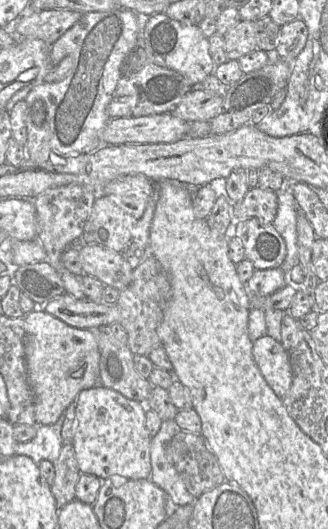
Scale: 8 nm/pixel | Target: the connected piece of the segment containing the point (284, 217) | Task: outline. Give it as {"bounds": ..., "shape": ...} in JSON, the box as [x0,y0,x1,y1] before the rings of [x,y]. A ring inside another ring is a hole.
{"bounds":[272,189,305,292],"shape":[[[279,189],[275,192],[278,198],[278,208],[272,224],[286,244],[286,257],[281,265],[285,276],[285,285],[305,292],[303,283],[294,282],[290,276],[291,269],[299,263],[296,231],[298,206],[290,191]]]}

